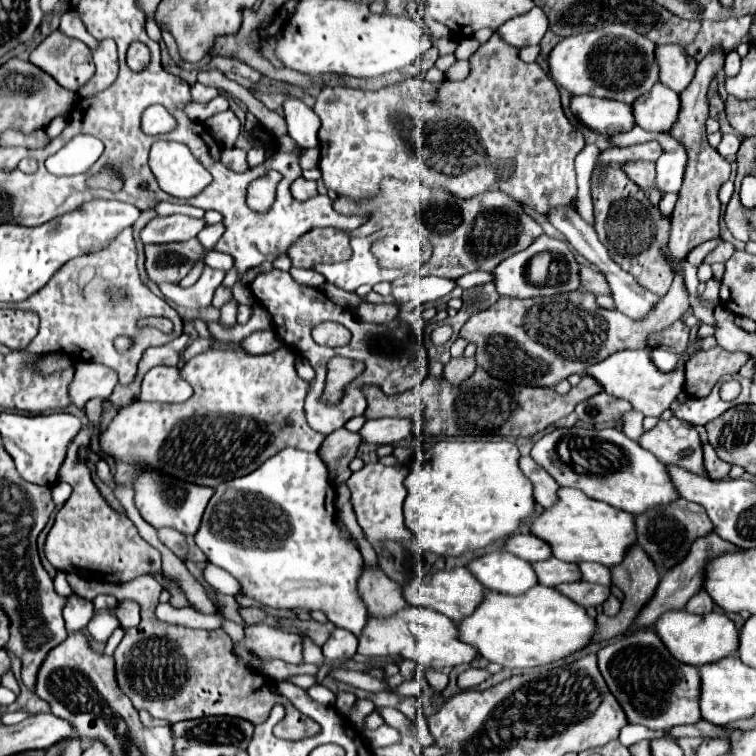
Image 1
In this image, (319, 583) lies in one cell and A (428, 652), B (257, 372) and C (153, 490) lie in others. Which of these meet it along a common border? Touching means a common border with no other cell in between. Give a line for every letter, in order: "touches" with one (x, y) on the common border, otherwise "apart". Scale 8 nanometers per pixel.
A: touches (364, 626)
B: touches (265, 461)
C: touches (204, 512)

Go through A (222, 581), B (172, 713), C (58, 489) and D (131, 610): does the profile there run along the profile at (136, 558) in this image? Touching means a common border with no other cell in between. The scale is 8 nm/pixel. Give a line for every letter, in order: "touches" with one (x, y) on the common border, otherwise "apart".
A: apart
B: touches (120, 582)
C: touches (71, 490)
D: apart

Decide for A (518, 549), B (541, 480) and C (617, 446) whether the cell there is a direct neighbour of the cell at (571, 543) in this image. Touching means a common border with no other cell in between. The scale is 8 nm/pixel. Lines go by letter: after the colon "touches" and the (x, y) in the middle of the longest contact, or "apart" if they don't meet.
A: touches (544, 541)
B: touches (555, 501)
C: touches (597, 499)

